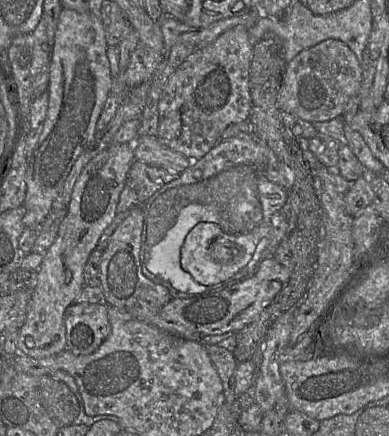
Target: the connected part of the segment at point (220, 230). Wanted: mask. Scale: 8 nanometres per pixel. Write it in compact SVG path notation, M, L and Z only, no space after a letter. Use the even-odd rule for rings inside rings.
M239 135L220 141L202 158L192 160L190 166L181 172L177 179L163 184L157 192L155 192L144 204L141 205L143 206L144 212L144 227L142 233L142 271L144 275L154 283L166 287L173 299L186 299L210 291L219 291L223 286L235 283L236 280L231 278L241 272L245 267L247 267L247 272L250 273L255 267L258 268L260 261L264 257L273 256L273 254L268 254L269 241L272 237L271 216L283 208L289 193L288 189L270 182L265 176L267 167L272 164L272 162L276 162L277 159L278 157L274 152L256 135ZM214 241L216 241L215 244L231 246L231 249L235 249L240 252L240 256L235 257L231 262L225 262L226 264L215 261L213 257L217 256L214 251L210 251L210 245Z

